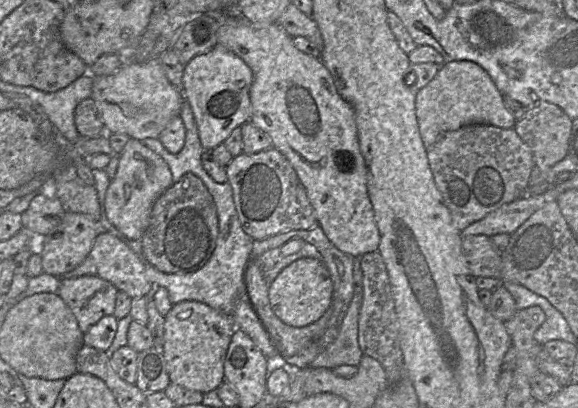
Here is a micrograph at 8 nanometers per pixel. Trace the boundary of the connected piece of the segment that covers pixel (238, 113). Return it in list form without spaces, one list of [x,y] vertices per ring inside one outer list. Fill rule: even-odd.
[[[217,44],[210,51],[193,57],[184,67],[182,93],[189,103],[204,150],[223,144],[236,127],[250,121],[249,90],[253,73],[236,54]]]

